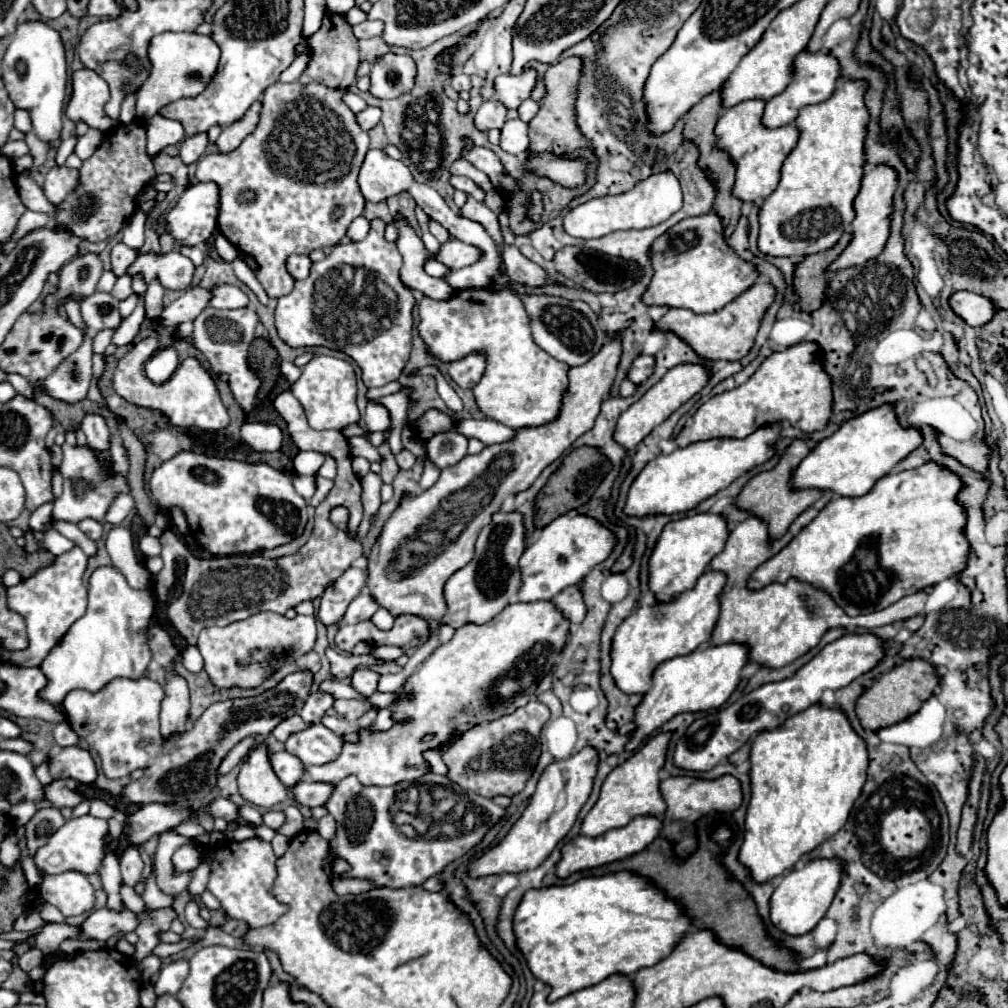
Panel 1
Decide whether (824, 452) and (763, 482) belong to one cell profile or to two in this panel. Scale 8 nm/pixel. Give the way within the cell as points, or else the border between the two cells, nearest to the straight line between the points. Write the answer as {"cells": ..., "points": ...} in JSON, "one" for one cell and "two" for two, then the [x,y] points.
{"cells":"two","points":[[814,447],[814,450],[809,452],[809,455],[801,462],[799,468],[795,470],[792,485],[793,488],[816,488],[826,492]]}

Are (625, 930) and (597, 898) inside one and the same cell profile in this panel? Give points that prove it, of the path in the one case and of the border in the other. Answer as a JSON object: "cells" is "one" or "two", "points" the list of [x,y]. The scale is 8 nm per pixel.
{"cells":"one","points":[[607,915]]}

